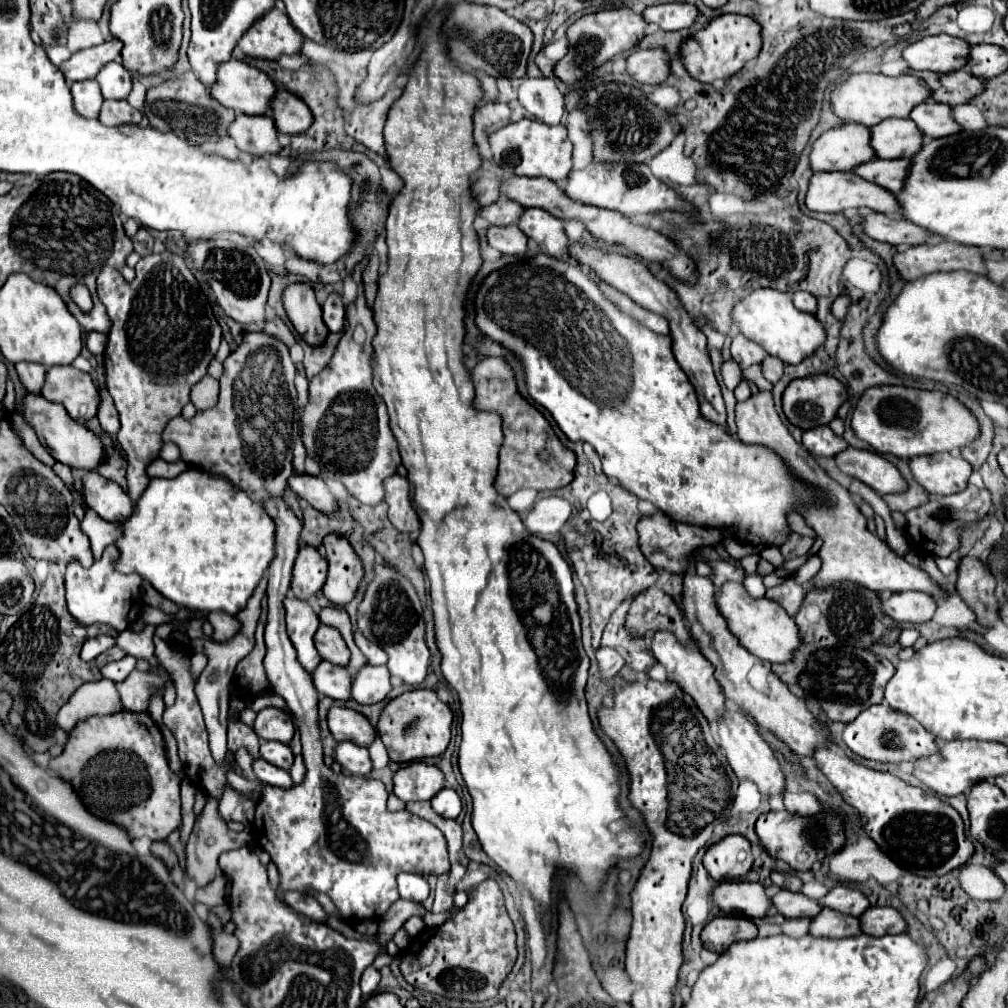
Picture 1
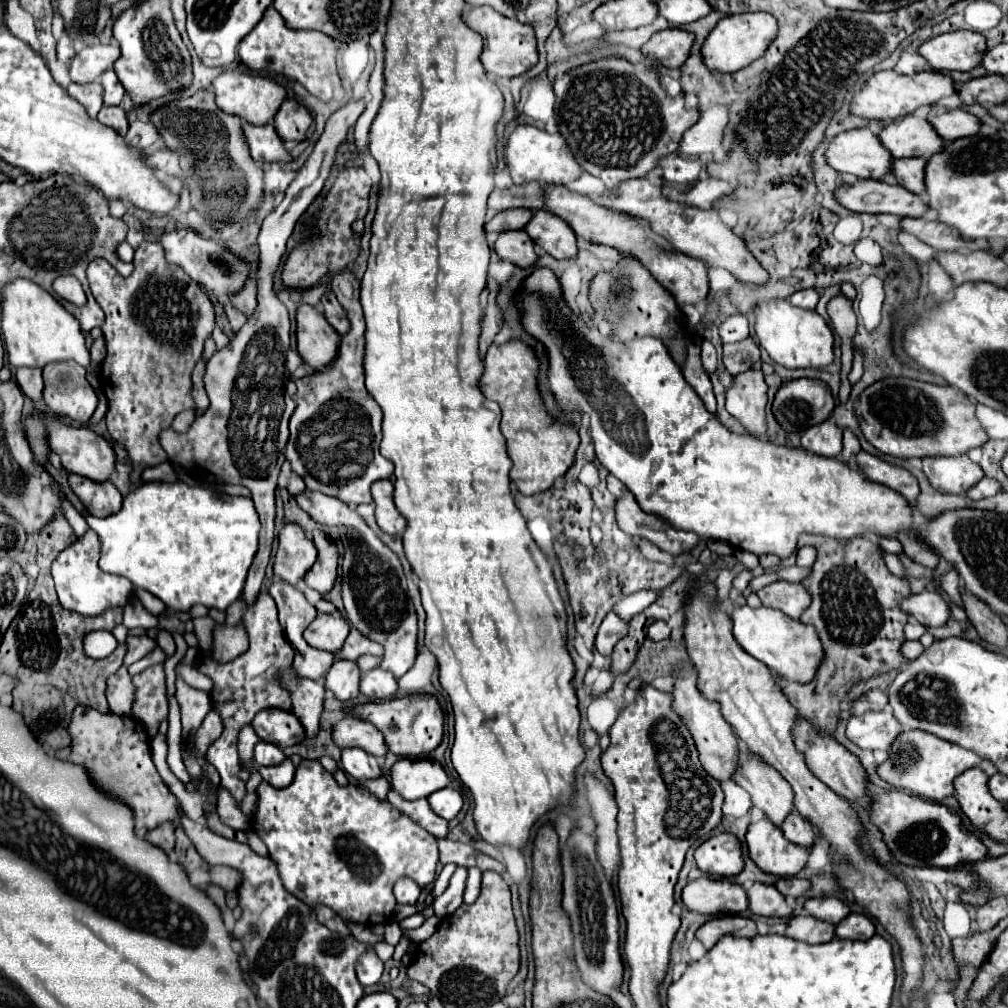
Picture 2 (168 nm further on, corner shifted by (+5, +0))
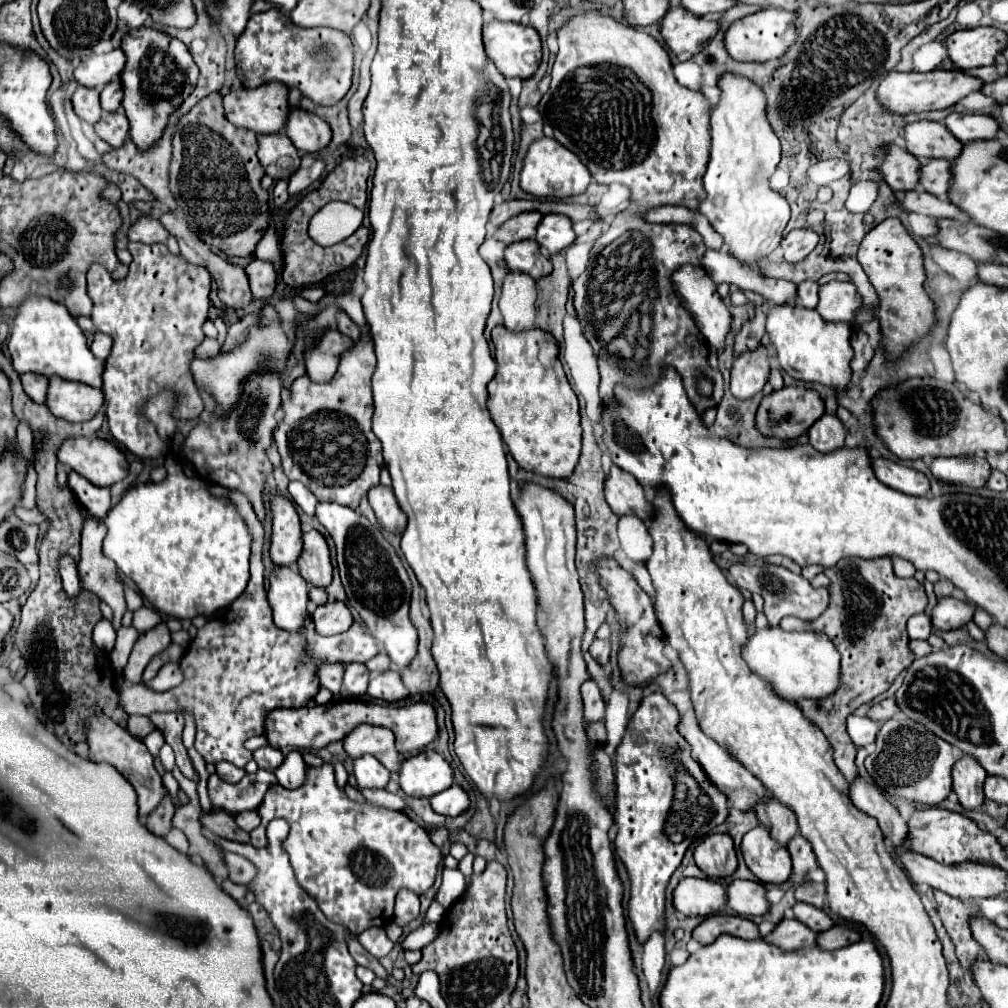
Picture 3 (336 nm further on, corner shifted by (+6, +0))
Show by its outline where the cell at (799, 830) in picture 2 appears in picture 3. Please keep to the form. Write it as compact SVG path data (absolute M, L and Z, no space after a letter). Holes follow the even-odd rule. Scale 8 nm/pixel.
M800 834L794 836L794 840L790 840L788 852L790 852L790 858L792 858L794 874L804 874L806 876L808 872L818 868L818 862L816 862L816 856L812 852L812 846Z

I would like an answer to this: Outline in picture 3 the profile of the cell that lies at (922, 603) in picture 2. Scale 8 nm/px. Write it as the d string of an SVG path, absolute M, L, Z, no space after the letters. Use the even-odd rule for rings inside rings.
M942 598L932 610L932 624L940 630L958 630L972 620L974 610L974 604L960 602L956 598Z

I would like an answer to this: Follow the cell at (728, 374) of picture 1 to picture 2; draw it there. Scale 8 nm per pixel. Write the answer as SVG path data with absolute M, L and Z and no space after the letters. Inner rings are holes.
M747 338L737 344L723 344L723 364L729 374L737 376L759 362L759 346Z

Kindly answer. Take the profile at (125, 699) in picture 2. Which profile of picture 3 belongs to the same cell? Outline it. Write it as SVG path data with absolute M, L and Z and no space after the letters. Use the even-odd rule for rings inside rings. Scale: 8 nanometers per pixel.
M230 492L230 500L248 524L252 536L250 582L246 590L232 602L224 618L216 618L198 630L198 636L190 642L182 658L182 684L166 692L152 692L144 684L124 682L120 702L128 714L142 716L150 716L152 712L190 712L198 730L194 748L200 756L210 764L228 760L234 766L244 768L252 760L252 752L244 748L244 742L250 736L264 734L266 714L276 708L304 706L314 694L318 694L320 682L314 674L314 662L368 662L378 650L374 638L358 622L354 622L344 634L336 636L320 636L314 628L312 616L298 632L280 630L272 622L262 574L262 524L244 494Z

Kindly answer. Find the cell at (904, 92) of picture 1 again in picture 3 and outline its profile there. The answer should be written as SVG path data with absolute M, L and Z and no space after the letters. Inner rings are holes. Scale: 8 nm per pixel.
M934 70L934 72L890 72L878 86L878 100L894 114L918 114L930 110L946 110L958 104L970 92L978 92L984 82L962 70Z

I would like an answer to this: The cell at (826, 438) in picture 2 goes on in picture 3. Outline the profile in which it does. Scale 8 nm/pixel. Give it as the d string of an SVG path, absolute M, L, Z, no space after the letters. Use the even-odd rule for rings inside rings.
M824 414L824 416L808 430L810 446L814 446L818 452L832 452L832 450L844 446L846 434L848 434L848 430L846 430L844 424L838 420L838 416L828 416L828 414Z

